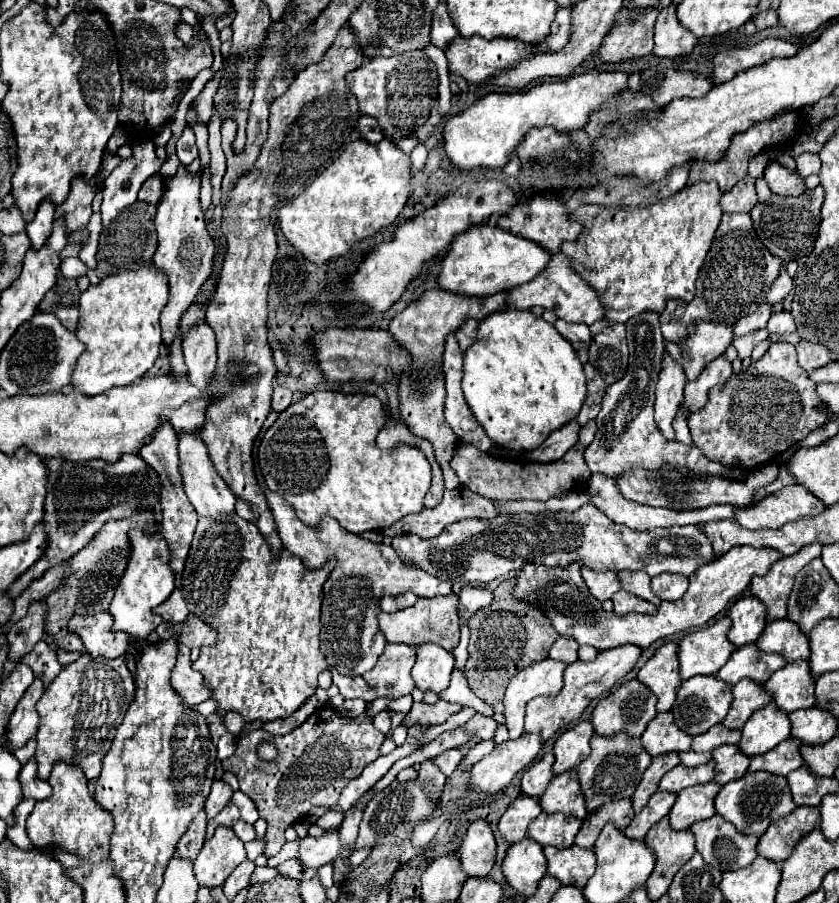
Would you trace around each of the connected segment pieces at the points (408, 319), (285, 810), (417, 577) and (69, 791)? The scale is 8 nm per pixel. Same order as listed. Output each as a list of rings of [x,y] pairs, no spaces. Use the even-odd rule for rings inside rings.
[[[428,289],[416,303],[410,303],[402,313],[398,313],[390,323],[390,333],[394,339],[404,345],[414,359],[414,365],[408,373],[404,373],[398,381],[398,395],[400,395],[400,413],[404,415],[406,425],[410,431],[418,437],[428,439],[434,445],[436,461],[442,469],[446,489],[456,489],[458,475],[450,467],[450,459],[456,451],[458,437],[452,431],[452,427],[444,419],[444,375],[442,375],[442,351],[444,351],[444,339],[448,333],[456,331],[468,317],[472,319],[484,319],[486,315],[500,311],[506,303],[508,291],[502,291],[498,295],[474,299],[468,295],[456,295],[452,291],[442,289]]]
[[[322,707],[294,731],[270,737],[270,741],[278,747],[278,759],[272,763],[260,761],[256,755],[256,745],[266,737],[264,729],[240,735],[234,755],[224,759],[222,767],[238,777],[240,789],[256,803],[260,817],[268,821],[264,837],[266,857],[274,857],[282,849],[286,827],[302,821],[312,807],[334,807],[342,789],[358,777],[368,763],[380,757],[384,733],[374,727],[372,719],[374,717],[366,713],[348,719],[340,717],[332,707]]]
[[[266,491],[266,501],[274,515],[274,523],[282,545],[298,555],[306,567],[318,569],[328,557],[336,557],[336,567],[332,569],[328,583],[324,587],[322,601],[322,631],[320,631],[320,651],[324,653],[328,667],[334,667],[340,675],[362,675],[374,667],[376,659],[382,655],[386,637],[378,629],[380,599],[384,595],[416,593],[418,597],[450,595],[452,583],[440,581],[426,571],[406,563],[396,555],[396,551],[384,543],[372,543],[362,539],[338,525],[332,517],[324,517],[320,525],[310,527],[302,523],[294,509],[272,491]]]
[[[64,761],[54,763],[48,783],[52,785],[52,795],[44,801],[38,801],[34,811],[26,821],[28,837],[36,847],[58,845],[68,853],[82,855],[86,861],[102,861],[108,857],[108,841],[114,829],[114,819],[110,811],[102,809],[96,799],[88,793],[86,777],[80,767],[68,765]]]

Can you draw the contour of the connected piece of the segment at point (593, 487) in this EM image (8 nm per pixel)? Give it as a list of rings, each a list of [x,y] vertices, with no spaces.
[[[594,473],[586,483],[586,495],[590,497],[590,503],[596,505],[608,519],[612,519],[614,523],[620,523],[620,525],[628,525],[630,529],[636,529],[636,531],[652,531],[656,527],[674,527],[674,525],[696,525],[696,523],[708,523],[708,521],[718,521],[718,519],[732,519],[734,515],[734,505],[710,505],[710,507],[704,507],[704,509],[698,509],[698,511],[670,511],[670,509],[654,509],[654,507],[648,507],[648,505],[640,505],[640,503],[634,503],[632,499],[626,499],[618,487],[614,485],[614,479],[608,477],[608,475],[602,475],[602,473]]]

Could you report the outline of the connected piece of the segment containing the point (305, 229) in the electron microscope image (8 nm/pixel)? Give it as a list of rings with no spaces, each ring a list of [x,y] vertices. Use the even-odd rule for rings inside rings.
[[[360,139],[360,141],[350,143],[346,147],[346,151],[330,167],[326,167],[304,193],[300,193],[298,197],[294,197],[292,201],[288,201],[286,205],[282,205],[278,209],[278,225],[280,225],[280,231],[286,237],[286,241],[296,251],[300,251],[312,263],[322,265],[334,257],[346,255],[354,243],[358,243],[358,241],[374,235],[382,227],[390,225],[402,211],[410,193],[412,193],[412,187],[410,187],[408,155],[404,155],[388,139],[382,139],[376,145]]]

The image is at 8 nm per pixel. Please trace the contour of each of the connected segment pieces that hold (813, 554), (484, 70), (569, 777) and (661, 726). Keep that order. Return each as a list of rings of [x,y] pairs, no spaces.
[[[812,543],[810,547],[798,551],[796,555],[776,561],[766,575],[752,579],[750,591],[766,605],[768,611],[766,621],[776,621],[786,617],[786,599],[792,591],[794,577],[804,565],[820,557],[820,549],[822,549],[820,543]]]
[[[456,37],[452,45],[446,49],[446,59],[448,59],[448,69],[454,71],[456,75],[464,77],[468,83],[484,83],[490,77],[500,75],[502,71],[510,71],[516,67],[520,61],[530,59],[534,55],[540,55],[536,45],[524,43],[520,39],[482,39],[482,37]]]
[[[574,771],[554,777],[550,781],[548,789],[544,791],[544,795],[540,797],[540,805],[542,805],[542,811],[548,815],[564,813],[564,815],[572,815],[576,819],[584,819],[586,807],[584,807],[582,791],[578,787],[578,779],[576,779]]]
[[[658,713],[640,737],[642,747],[652,755],[664,755],[670,751],[688,751],[692,737],[676,727],[672,713]]]

